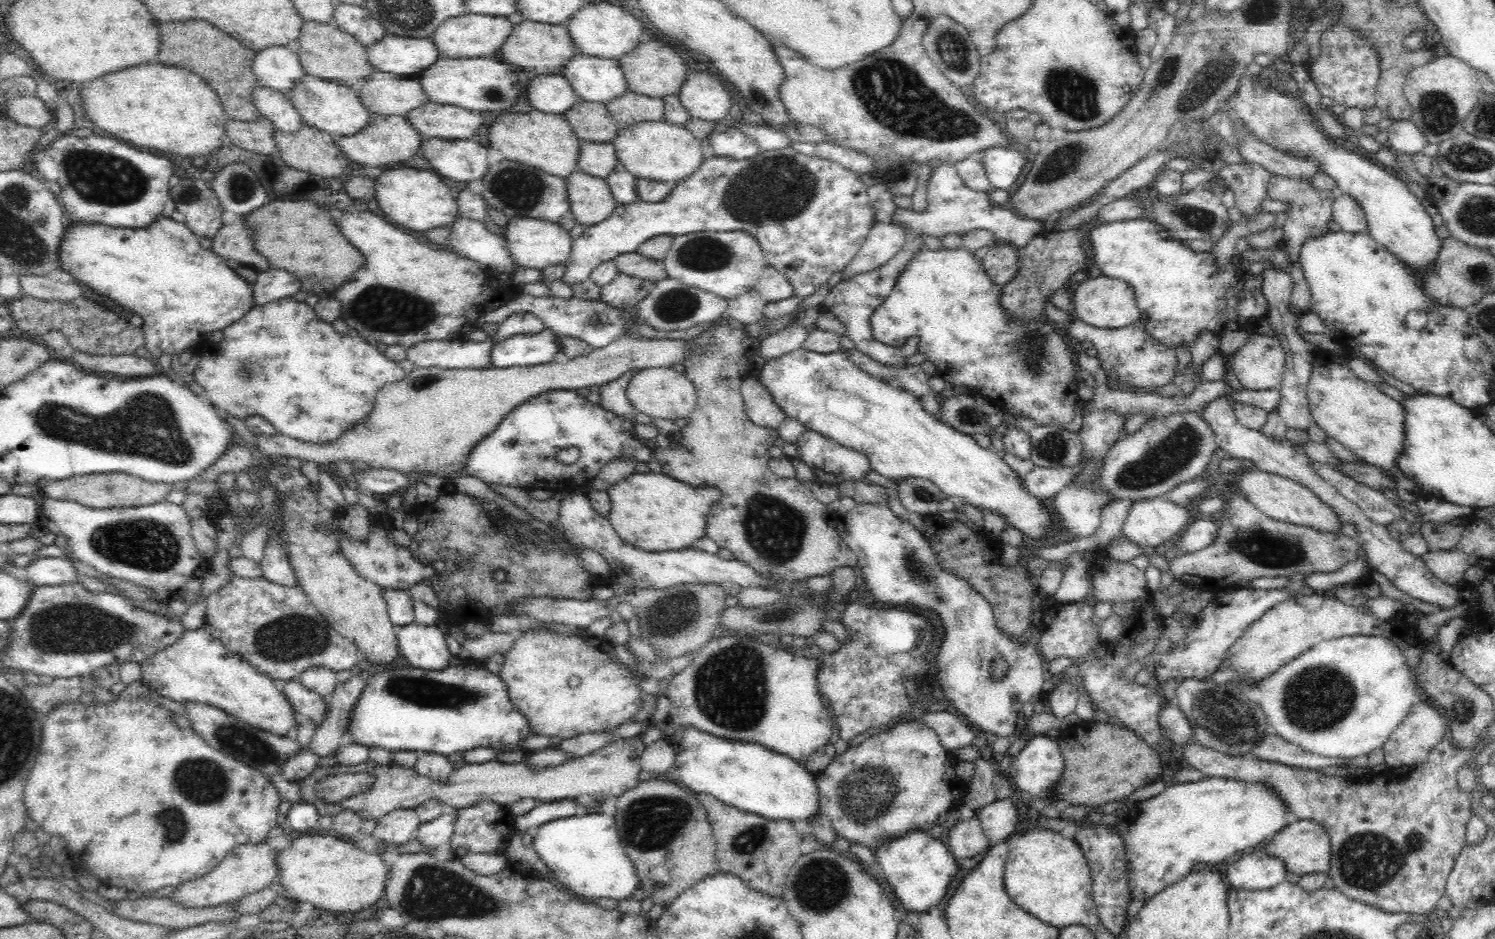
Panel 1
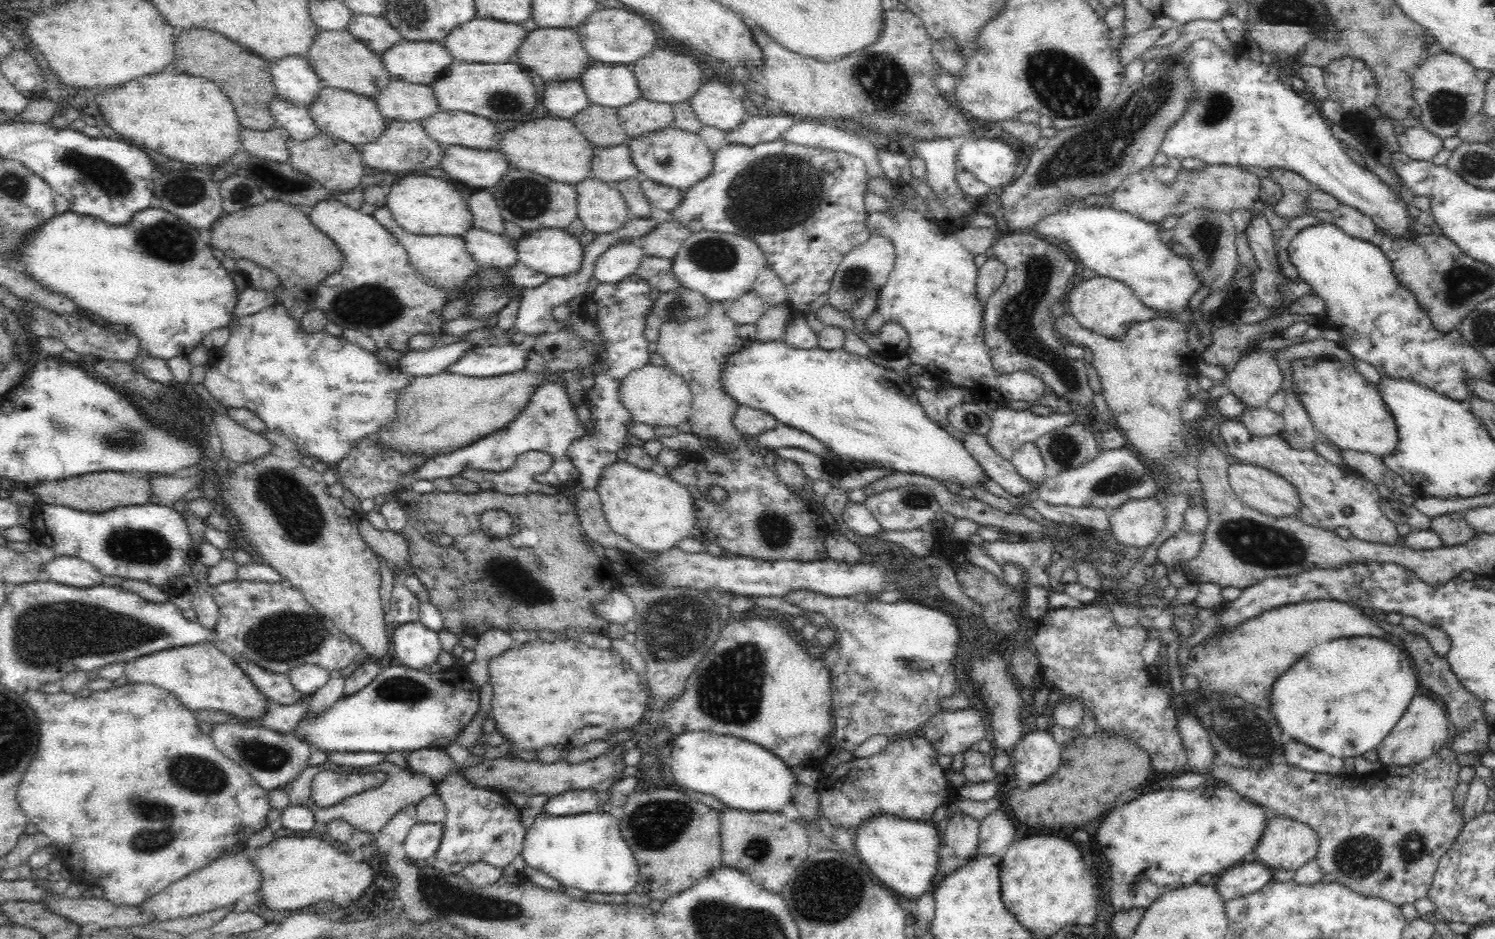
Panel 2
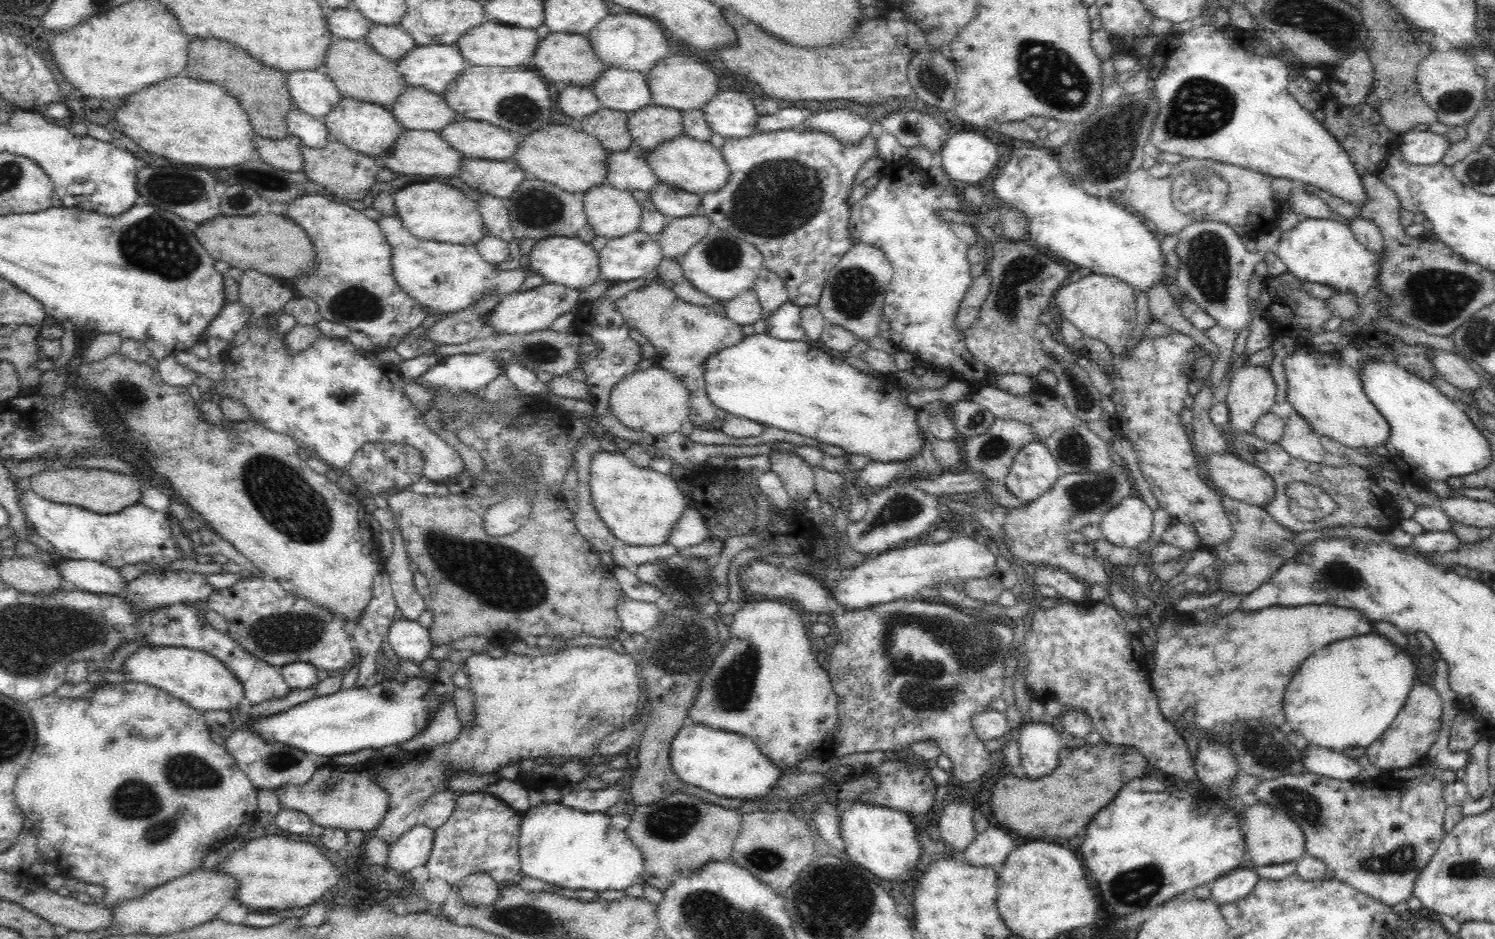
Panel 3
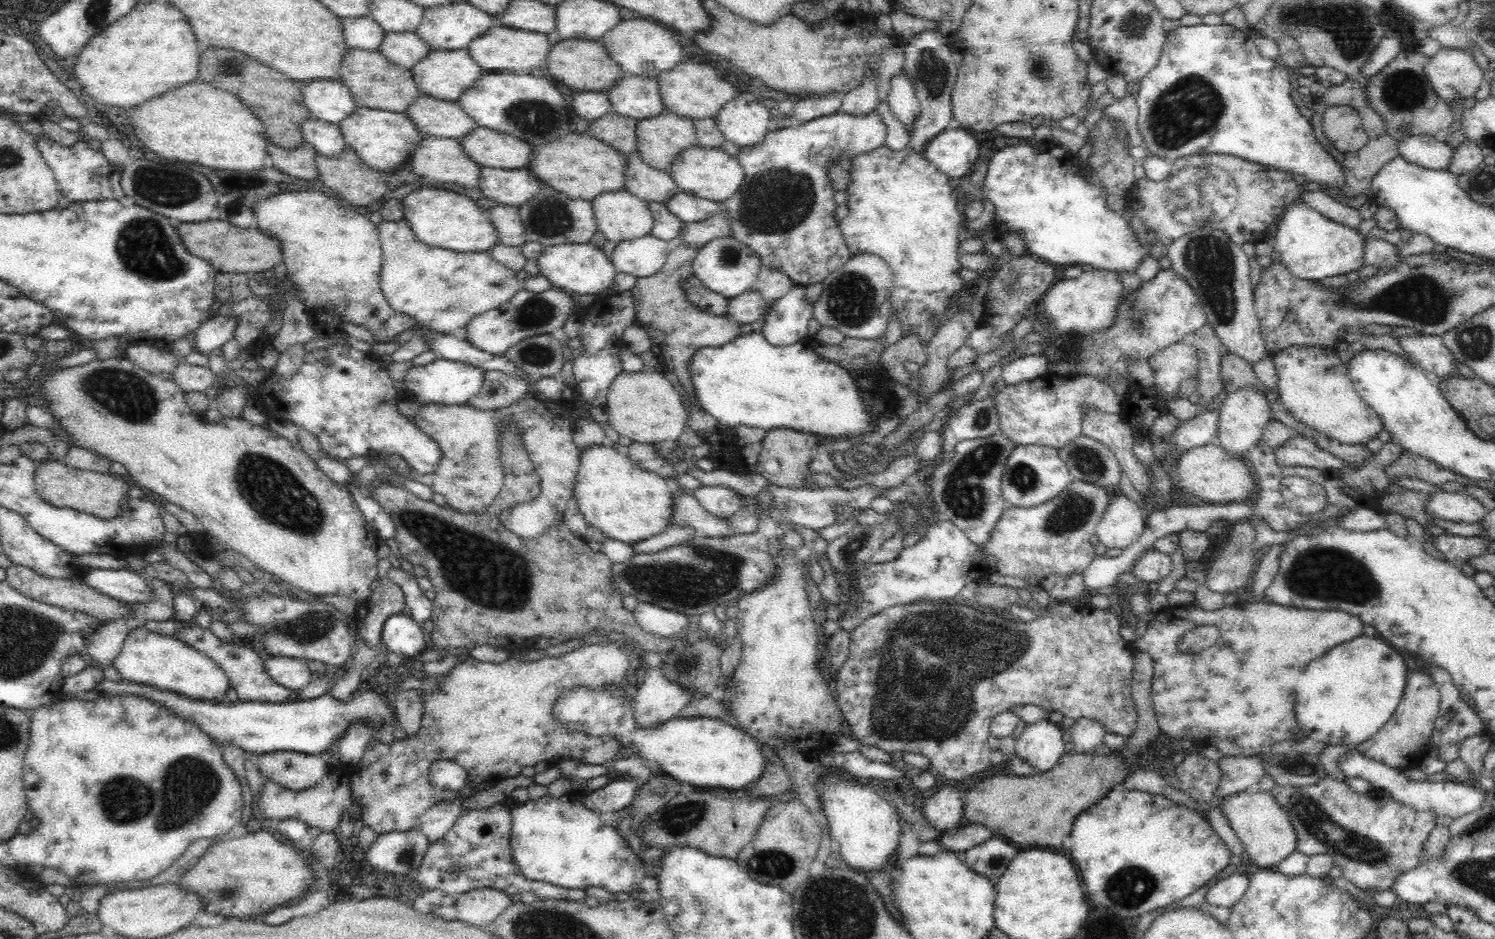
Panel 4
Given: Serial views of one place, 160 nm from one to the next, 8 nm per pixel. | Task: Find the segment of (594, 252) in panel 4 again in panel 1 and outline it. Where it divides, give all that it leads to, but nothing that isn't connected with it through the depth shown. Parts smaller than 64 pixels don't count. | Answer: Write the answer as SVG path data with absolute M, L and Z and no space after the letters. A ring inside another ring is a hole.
M528 217L511 218L505 226L504 237L512 258L522 267L541 271L547 266L566 265L572 250L573 238L559 223Z

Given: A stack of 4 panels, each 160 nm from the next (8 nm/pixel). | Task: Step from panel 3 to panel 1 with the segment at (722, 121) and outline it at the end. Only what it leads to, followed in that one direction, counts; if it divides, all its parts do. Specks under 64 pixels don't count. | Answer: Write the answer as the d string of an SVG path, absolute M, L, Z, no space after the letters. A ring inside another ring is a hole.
M690 70L678 95L692 117L720 122L730 116L730 92L720 80L714 79L705 71Z

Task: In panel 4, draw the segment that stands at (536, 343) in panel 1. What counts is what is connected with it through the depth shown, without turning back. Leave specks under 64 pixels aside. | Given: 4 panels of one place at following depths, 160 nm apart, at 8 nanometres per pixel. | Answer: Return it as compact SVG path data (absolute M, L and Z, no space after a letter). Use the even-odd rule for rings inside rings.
M436 359L428 365L418 366L414 364L403 379L407 390L414 393L413 402L426 405L428 403L440 403L443 405L466 405L472 397L475 397L484 383L485 372L476 369L465 362L456 362L446 359Z

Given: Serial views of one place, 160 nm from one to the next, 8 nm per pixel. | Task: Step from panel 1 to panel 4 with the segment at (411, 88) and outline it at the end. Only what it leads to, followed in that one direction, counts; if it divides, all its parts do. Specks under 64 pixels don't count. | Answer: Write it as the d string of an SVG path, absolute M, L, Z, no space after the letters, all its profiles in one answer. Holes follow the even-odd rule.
M420 95L405 112L425 137L462 140L477 126L458 102L448 102L430 95Z

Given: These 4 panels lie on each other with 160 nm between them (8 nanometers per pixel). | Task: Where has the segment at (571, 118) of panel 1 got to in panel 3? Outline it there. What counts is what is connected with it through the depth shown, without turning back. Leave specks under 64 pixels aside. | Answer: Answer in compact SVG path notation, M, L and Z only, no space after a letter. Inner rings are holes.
M602 107L598 112L586 115L576 124L586 134L595 136L607 151L623 151L632 143L628 130L628 116L624 112Z

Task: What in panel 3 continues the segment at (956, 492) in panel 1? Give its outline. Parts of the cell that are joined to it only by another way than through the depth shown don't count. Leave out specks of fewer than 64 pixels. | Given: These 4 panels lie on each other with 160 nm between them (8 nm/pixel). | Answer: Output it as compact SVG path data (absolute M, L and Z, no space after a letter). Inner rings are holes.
M753 334L752 336L746 336L740 343L735 346L728 346L715 354L712 354L706 359L704 366L704 379L705 390L708 395L708 399L712 405L718 409L726 412L729 415L736 417L748 418L754 422L758 422L761 425L765 424L767 427L779 428L780 430L787 430L788 432L795 432L796 434L803 434L806 437L810 437L820 442L830 444L833 446L840 446L844 449L844 453L866 455L873 461L882 462L894 462L894 460L908 460L911 457L919 457L920 450L924 444L922 438L922 432L918 429L918 410L914 408L906 407L906 393L899 394L896 388L896 379L894 375L884 375L882 380L868 376L868 374L862 374L858 372L856 368L847 364L844 359L838 357L829 356L824 352L820 352L818 348L807 340L798 341L784 341L777 340L768 334Z

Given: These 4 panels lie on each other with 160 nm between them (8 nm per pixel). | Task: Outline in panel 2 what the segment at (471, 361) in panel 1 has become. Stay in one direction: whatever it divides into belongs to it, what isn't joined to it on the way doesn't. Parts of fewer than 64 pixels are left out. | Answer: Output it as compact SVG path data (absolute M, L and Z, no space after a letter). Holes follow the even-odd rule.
M454 342L422 352L403 352L396 367L411 378L434 376L445 372L450 364L460 359L473 346L467 342Z

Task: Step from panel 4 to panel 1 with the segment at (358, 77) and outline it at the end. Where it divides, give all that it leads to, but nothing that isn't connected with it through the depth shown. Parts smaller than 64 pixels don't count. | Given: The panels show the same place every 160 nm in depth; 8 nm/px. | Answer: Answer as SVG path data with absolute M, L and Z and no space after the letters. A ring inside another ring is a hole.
M332 19L327 23L310 21L302 25L297 43L303 71L306 75L358 90L360 83L363 83L369 74L376 72L375 66L369 61L367 47L360 44L350 33L341 31L336 24L335 19Z

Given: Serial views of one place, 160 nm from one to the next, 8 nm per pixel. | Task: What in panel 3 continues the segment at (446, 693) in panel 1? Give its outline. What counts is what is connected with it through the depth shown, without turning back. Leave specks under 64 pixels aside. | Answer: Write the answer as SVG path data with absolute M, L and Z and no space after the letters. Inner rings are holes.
M406 676L405 683L388 679L371 687L354 687L342 689L328 696L316 696L293 706L284 712L264 716L264 718L245 718L243 728L246 731L256 733L266 742L276 742L290 745L298 750L304 751L310 756L326 756L329 758L335 754L350 754L362 748L384 748L390 744L398 744L410 740L416 736L426 724L430 714L438 708L441 703L434 698L432 689L426 689L424 679L420 677Z

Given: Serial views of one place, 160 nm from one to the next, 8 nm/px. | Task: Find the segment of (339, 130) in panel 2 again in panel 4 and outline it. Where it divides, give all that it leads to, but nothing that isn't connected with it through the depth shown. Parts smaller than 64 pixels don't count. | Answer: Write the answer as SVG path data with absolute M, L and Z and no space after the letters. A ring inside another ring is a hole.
M358 107L356 112L350 113L340 121L339 127L344 140L359 154L362 162L390 175L404 168L411 161L411 152L424 138L405 112L394 113Z

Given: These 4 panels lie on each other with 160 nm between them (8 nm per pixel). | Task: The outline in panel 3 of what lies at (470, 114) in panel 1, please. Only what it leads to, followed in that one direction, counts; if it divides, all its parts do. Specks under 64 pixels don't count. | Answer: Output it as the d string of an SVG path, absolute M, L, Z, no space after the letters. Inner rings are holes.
M464 118L454 121L439 133L452 148L459 150L463 154L463 157L471 159L479 158L489 161L504 162L508 159L512 159L521 142L521 137L503 128L487 122Z

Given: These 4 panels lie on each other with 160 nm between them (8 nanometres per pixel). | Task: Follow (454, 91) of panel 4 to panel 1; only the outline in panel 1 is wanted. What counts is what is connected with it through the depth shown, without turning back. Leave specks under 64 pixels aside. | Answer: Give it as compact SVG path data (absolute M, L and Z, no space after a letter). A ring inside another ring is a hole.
M388 34L380 42L367 47L367 52L376 71L410 78L417 78L439 59L439 50L432 38L408 38Z

